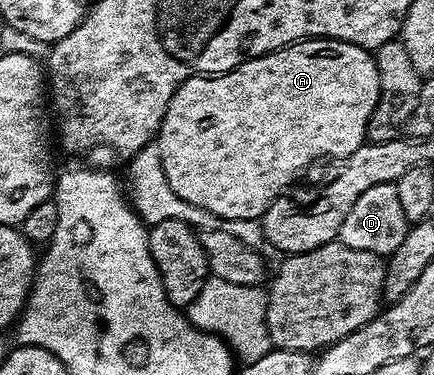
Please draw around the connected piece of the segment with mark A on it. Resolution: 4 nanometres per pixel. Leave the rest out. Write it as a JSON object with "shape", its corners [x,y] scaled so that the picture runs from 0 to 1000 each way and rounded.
{"shape":[[[710,104],[682,109],[677,120],[659,120],[654,131],[634,131],[599,152],[578,152],[555,165],[544,184],[502,200],[461,200],[438,205],[419,232],[399,253],[389,285],[380,296],[380,317],[366,341],[362,379],[369,387],[371,445],[378,448],[380,475],[399,509],[447,552],[470,555],[500,579],[518,587],[537,584],[597,584],[606,565],[620,555],[636,525],[654,512],[652,504],[714,429],[733,419],[781,419],[797,424],[823,403],[823,392],[841,384],[846,331],[864,293],[873,261],[873,203],[864,176],[864,155],[848,133],[802,109],[765,109],[760,104]]]}

